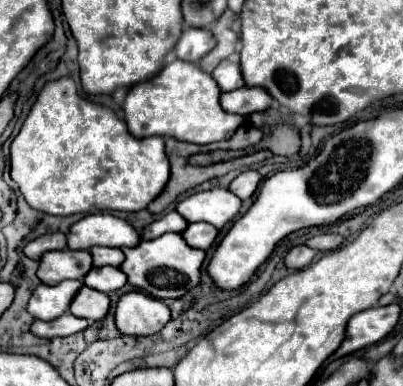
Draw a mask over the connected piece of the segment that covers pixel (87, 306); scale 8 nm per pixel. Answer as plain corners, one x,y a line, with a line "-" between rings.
84,285
74,297
74,301
70,305
70,313
74,317
100,321
100,319
106,317
108,307
110,307
110,299
108,299
106,293
100,293
96,289
90,289
90,287

